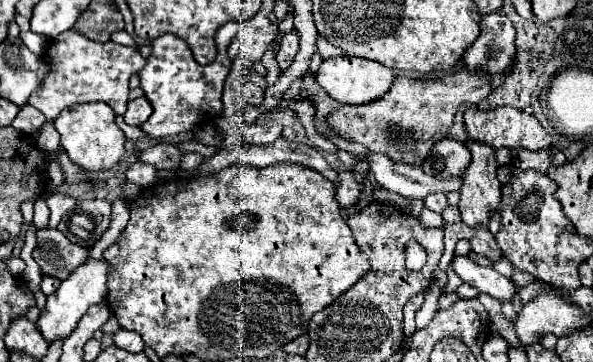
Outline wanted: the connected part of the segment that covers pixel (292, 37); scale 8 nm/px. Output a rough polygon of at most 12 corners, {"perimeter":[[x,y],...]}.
{"perimeter":[[298,31],[282,37],[276,55],[282,71],[290,67],[298,53]]}

